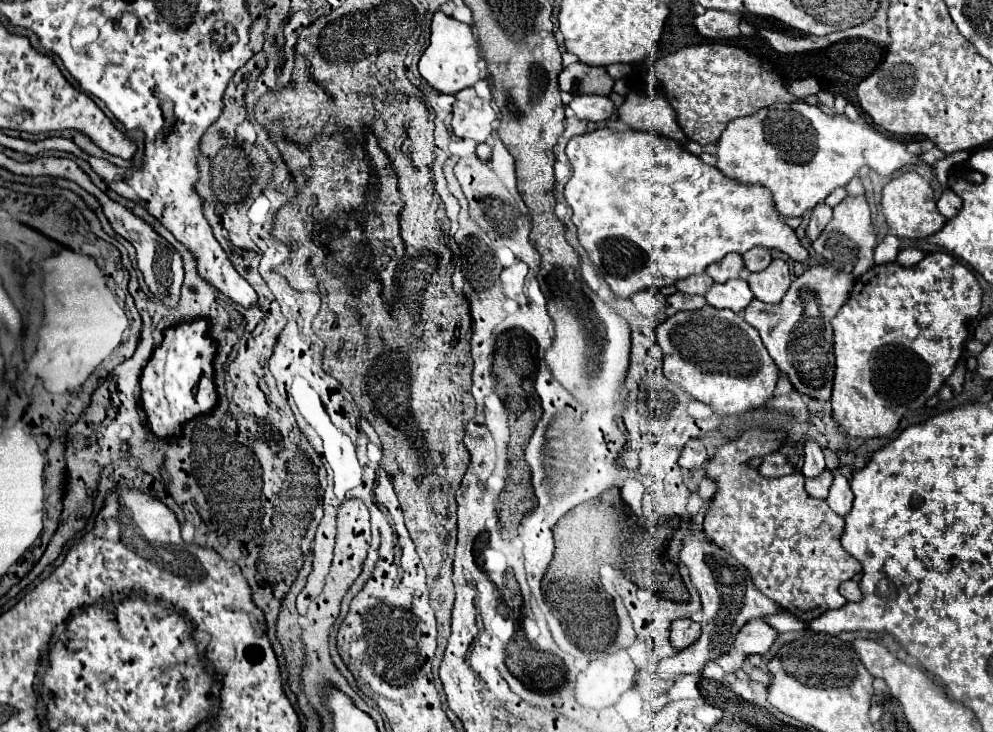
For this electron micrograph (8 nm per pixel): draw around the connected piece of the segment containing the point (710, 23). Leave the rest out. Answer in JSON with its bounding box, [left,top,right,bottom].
[694,9,740,41]

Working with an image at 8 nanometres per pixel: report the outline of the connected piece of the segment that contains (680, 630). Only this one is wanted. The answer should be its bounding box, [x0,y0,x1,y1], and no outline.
[670,619,700,649]

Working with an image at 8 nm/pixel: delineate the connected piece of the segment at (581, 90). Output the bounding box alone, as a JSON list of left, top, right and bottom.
[560,63,614,95]

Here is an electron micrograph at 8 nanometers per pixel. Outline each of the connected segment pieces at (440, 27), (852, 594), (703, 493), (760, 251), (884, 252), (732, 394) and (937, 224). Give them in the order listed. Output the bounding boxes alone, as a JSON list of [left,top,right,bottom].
[[418,11,480,95],[840,581,862,601],[698,479,718,501],[742,247,772,271],[874,235,902,265],[656,305,778,415],[880,171,946,239]]

